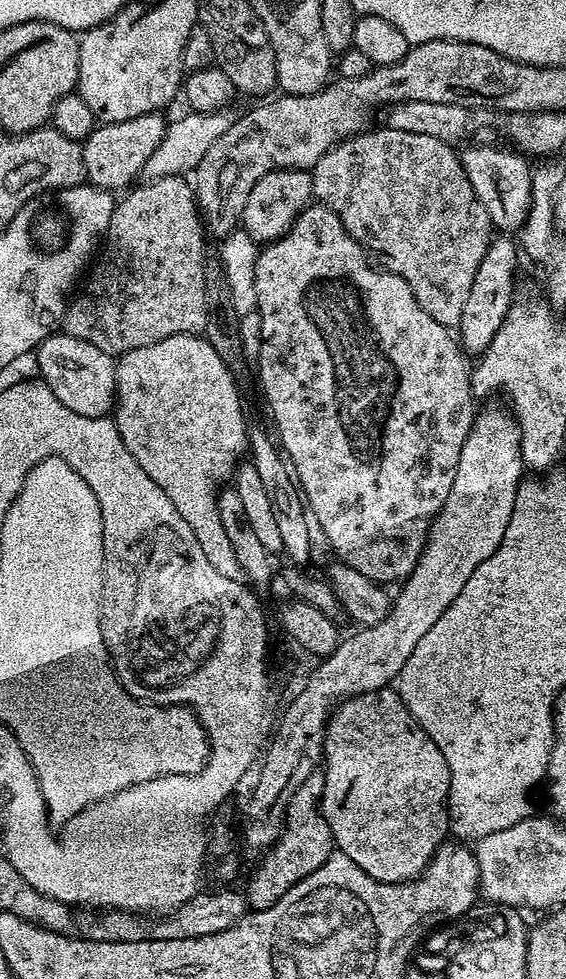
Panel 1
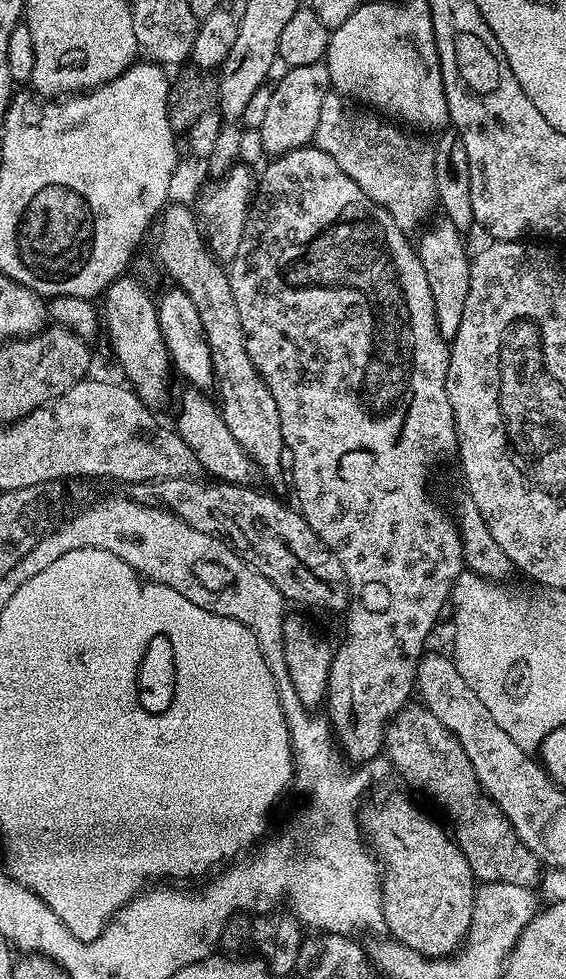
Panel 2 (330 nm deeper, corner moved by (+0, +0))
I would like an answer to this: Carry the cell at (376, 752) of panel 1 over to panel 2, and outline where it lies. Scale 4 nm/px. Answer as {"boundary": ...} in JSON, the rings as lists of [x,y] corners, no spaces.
{"boundary":[[[404,796],[390,797],[369,818],[368,824],[366,820],[366,832],[370,837],[370,844],[376,847],[376,852],[384,863],[382,889],[384,923],[387,931],[399,943],[410,946],[412,950],[418,950],[423,956],[433,958],[453,955],[467,940],[478,887],[478,881],[470,870],[470,862],[466,862],[462,850],[452,839],[449,829],[441,824],[435,824],[422,809],[415,808]]]}

